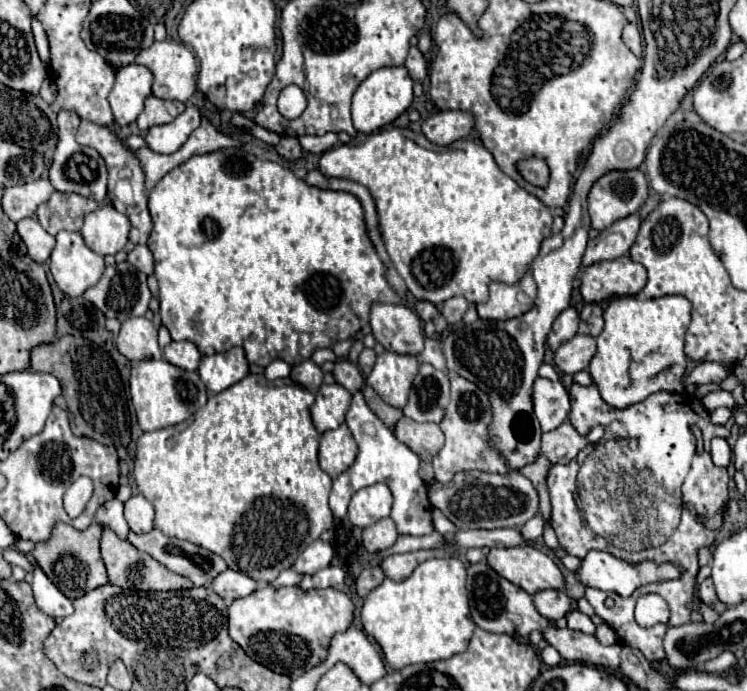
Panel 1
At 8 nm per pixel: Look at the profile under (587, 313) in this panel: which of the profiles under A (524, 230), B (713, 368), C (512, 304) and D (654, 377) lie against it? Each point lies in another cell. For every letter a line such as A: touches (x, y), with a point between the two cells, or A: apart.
A: apart
B: apart
C: apart
D: touches (603, 321)

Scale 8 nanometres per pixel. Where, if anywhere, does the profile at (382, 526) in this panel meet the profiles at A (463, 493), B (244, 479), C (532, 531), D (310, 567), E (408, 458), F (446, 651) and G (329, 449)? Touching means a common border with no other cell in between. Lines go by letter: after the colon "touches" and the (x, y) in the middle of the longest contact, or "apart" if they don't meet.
A: apart
B: apart
C: apart
D: apart
E: touches (395, 524)
F: apart
G: apart

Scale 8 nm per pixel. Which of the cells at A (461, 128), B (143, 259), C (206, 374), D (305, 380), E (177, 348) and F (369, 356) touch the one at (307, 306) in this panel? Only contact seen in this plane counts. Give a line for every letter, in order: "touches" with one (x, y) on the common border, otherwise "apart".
A: apart
B: touches (152, 257)
C: touches (230, 349)
D: touches (301, 361)
E: touches (190, 341)
F: apart

